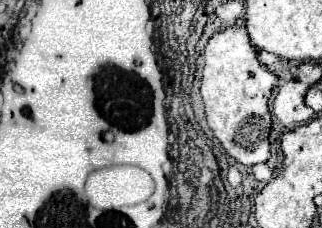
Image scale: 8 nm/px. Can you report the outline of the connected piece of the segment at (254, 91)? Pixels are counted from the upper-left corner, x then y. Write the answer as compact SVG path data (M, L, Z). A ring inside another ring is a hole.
M245 22L215 32L205 46L205 68L201 80L205 118L215 138L223 144L225 152L243 166L255 166L269 160L271 112L267 108L267 102L275 84L279 82L279 78L259 62L257 52L259 50L247 36ZM209 74L223 74L223 82L205 82Z

